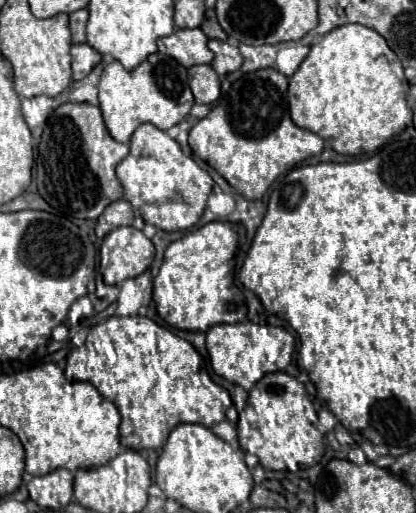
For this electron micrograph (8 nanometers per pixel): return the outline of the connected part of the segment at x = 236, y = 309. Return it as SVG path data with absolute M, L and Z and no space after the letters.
M225 220L209 222L169 244L161 270L153 279L152 298L159 316L181 330L207 332L215 324L235 324L247 318L243 292L235 286L233 256L237 232Z

